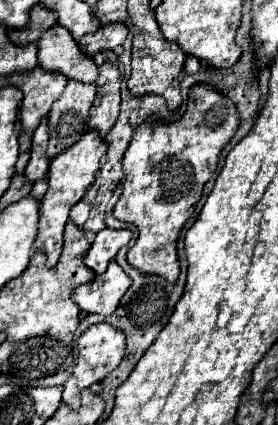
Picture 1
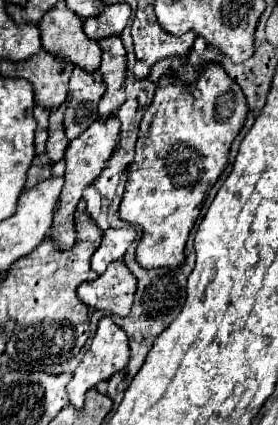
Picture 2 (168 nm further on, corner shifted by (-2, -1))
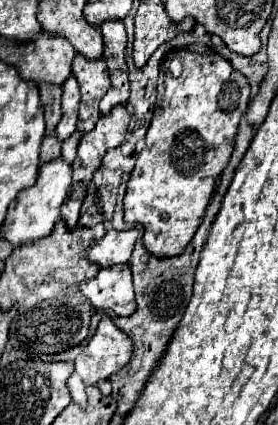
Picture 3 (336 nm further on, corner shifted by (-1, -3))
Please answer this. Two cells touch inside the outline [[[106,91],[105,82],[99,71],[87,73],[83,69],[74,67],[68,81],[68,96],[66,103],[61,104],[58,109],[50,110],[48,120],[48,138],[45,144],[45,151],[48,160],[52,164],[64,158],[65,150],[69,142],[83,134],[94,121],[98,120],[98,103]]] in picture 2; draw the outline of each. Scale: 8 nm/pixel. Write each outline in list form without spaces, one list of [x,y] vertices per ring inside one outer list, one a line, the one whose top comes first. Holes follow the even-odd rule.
[[[74,67],[68,81],[68,96],[64,108],[64,133],[72,141],[98,120],[98,103],[106,91],[99,71],[87,73]]]
[[[66,103],[61,104],[58,109],[50,110],[48,120],[48,138],[45,144],[45,151],[48,155],[48,160],[52,164],[61,161],[64,158],[65,150],[69,146],[64,133],[64,108]]]

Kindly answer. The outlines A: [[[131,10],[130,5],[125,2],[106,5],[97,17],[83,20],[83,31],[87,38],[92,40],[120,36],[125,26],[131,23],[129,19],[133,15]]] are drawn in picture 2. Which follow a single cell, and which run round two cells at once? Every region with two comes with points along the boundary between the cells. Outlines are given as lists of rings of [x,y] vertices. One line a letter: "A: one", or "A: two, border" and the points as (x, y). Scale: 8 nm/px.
A: one

